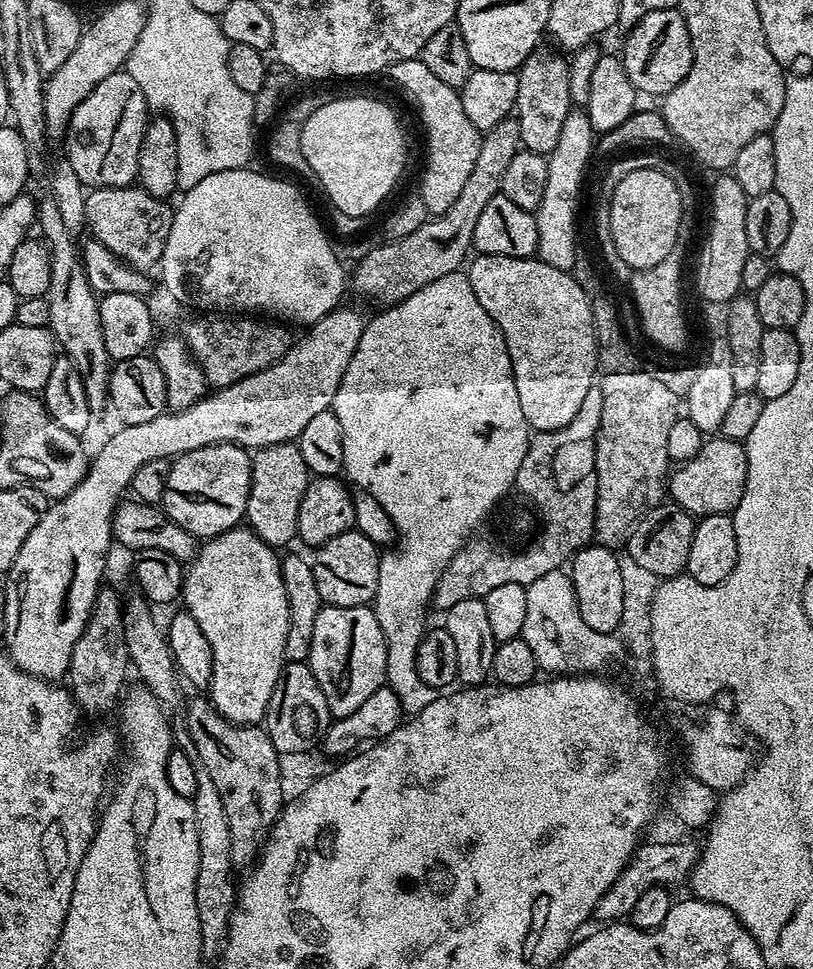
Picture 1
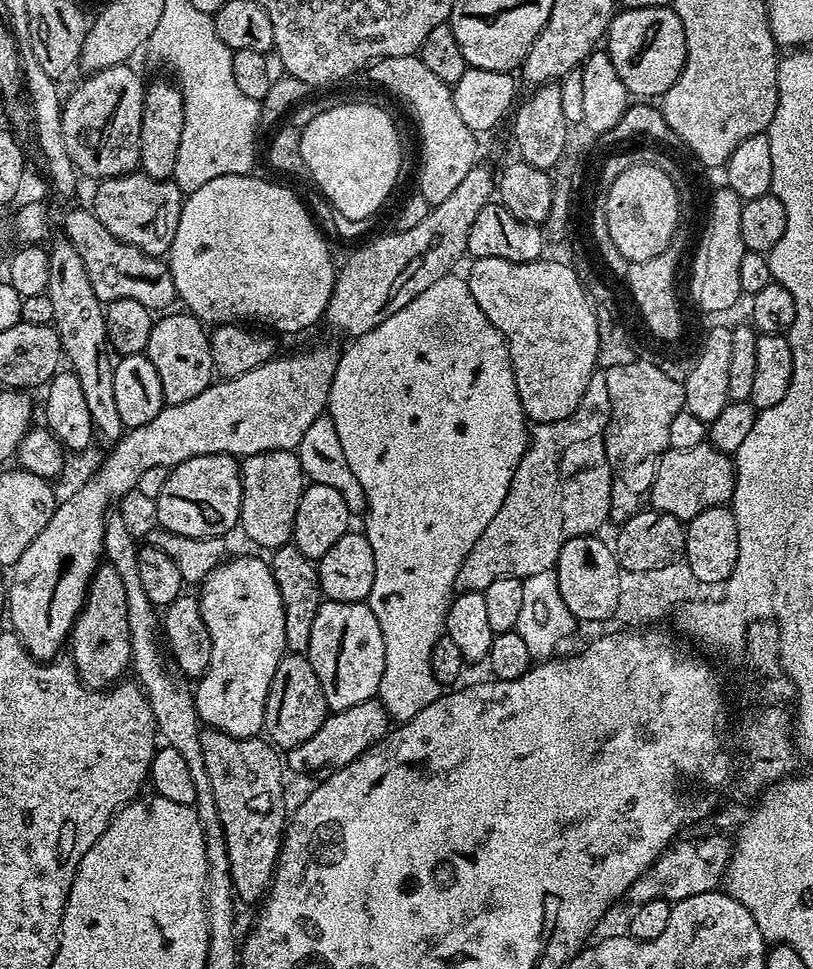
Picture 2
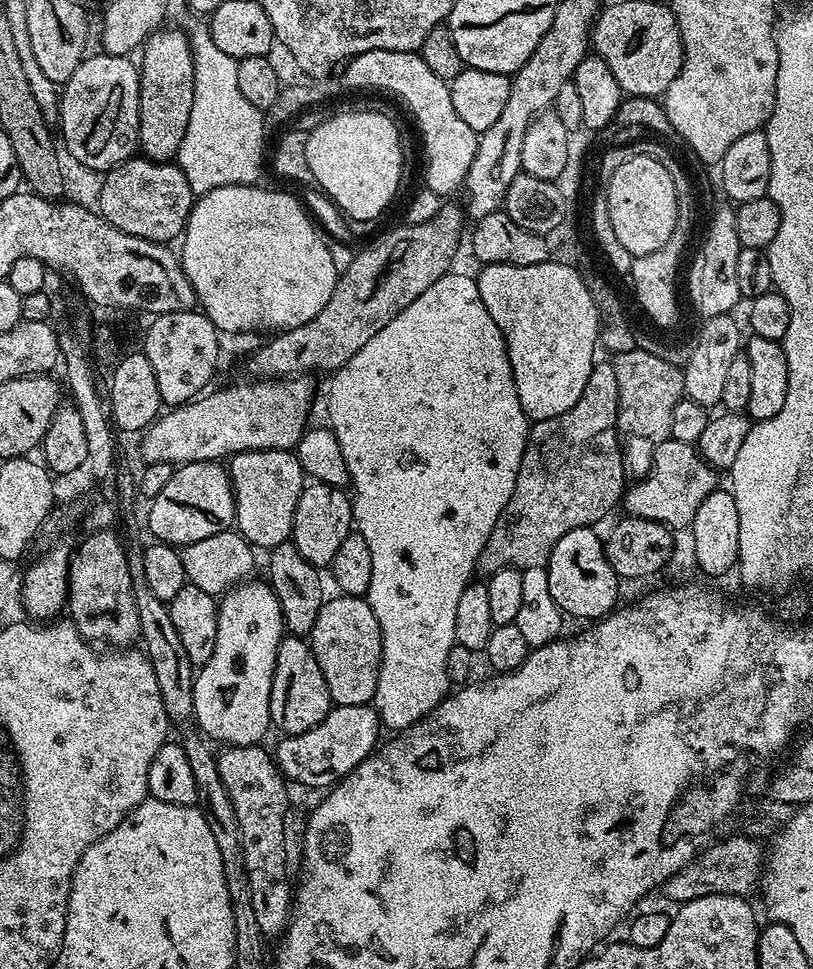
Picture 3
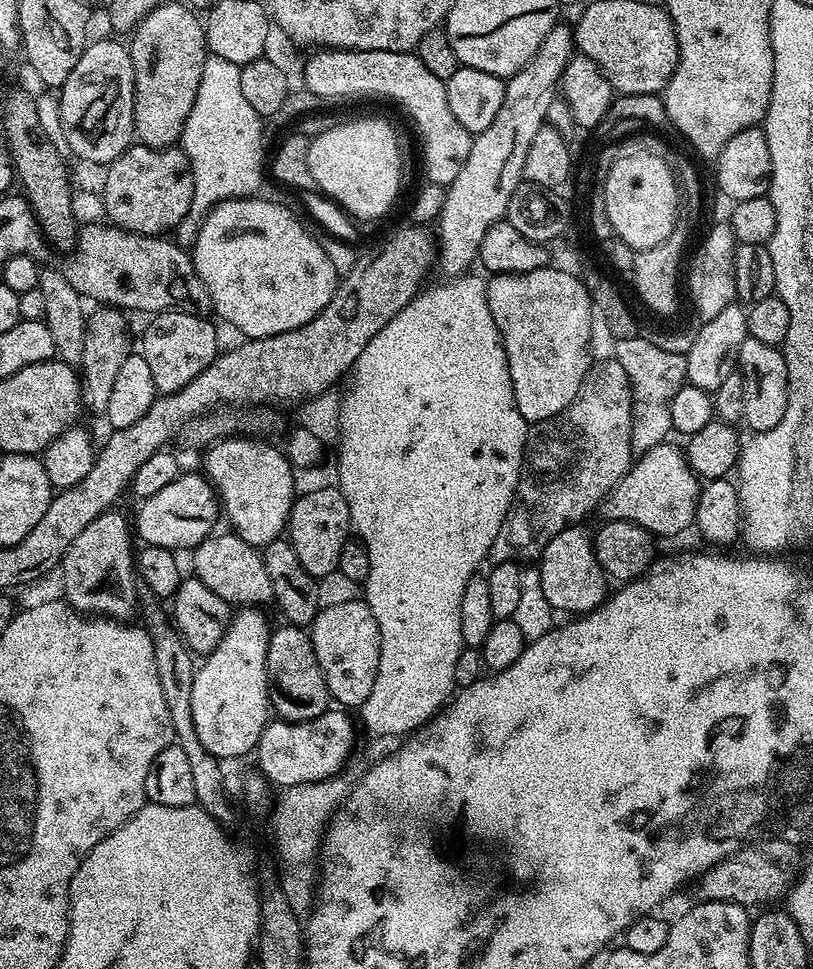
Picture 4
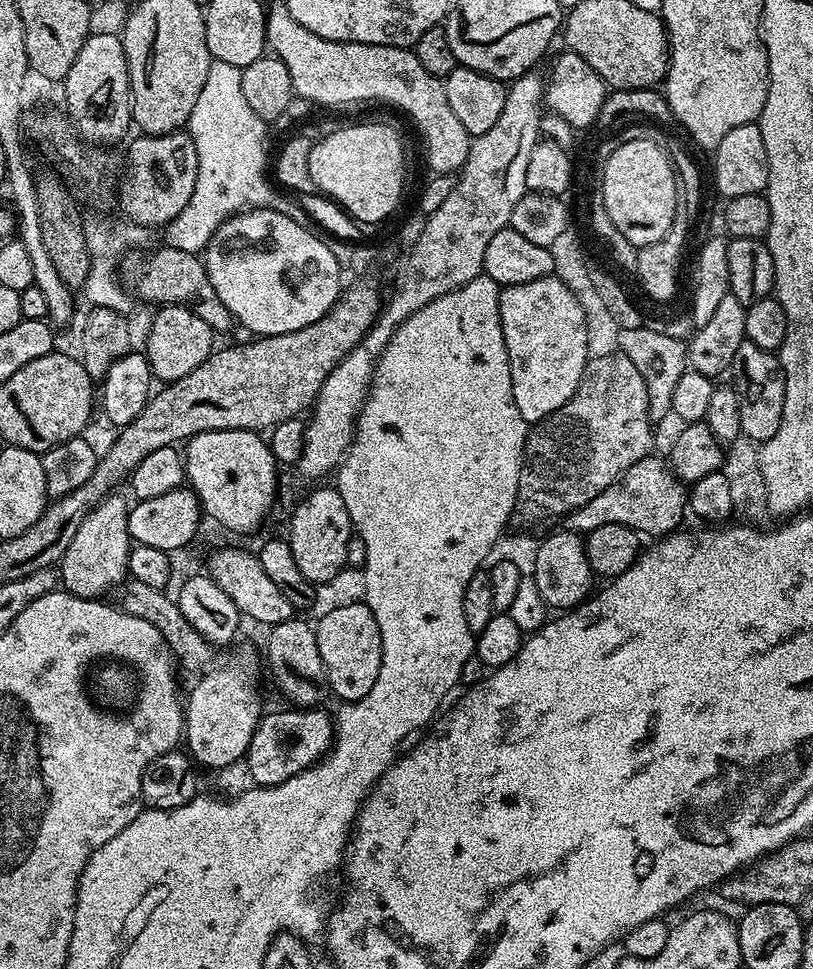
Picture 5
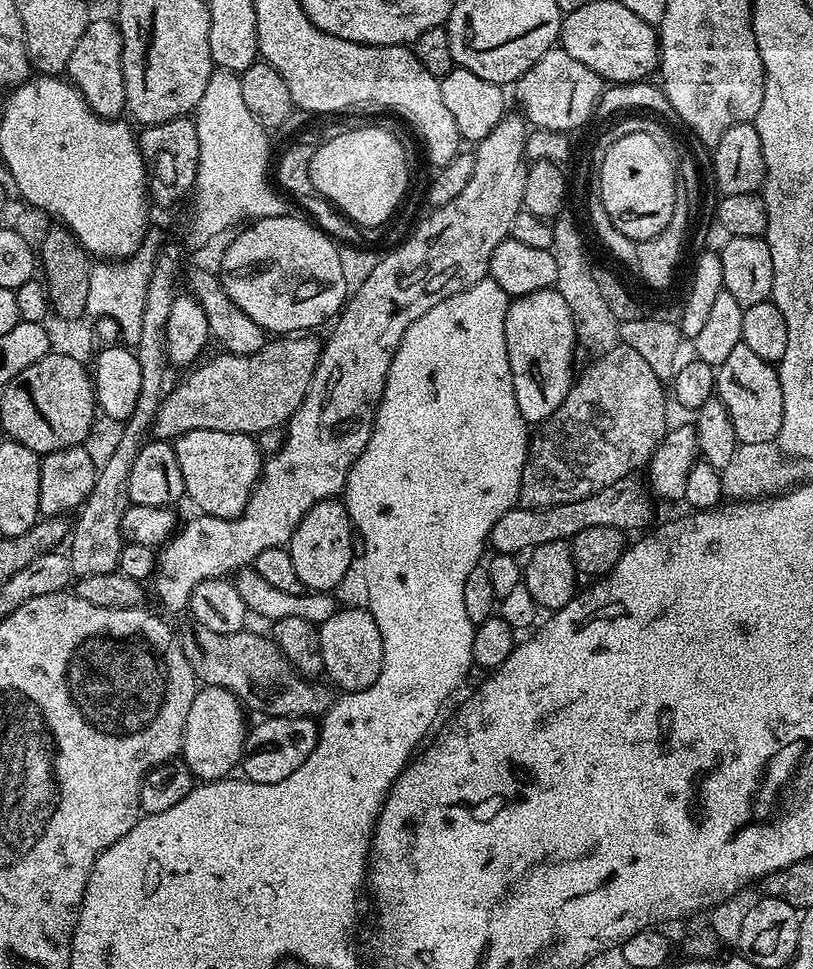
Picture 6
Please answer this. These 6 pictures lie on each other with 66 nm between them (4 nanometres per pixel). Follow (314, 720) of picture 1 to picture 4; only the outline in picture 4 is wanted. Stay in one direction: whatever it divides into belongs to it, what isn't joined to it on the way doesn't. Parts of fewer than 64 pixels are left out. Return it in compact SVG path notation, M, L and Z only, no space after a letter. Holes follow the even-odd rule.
M285 623L268 638L268 682L270 685L270 708L281 720L297 724L328 711L330 697L322 666L314 654L311 635L295 624Z

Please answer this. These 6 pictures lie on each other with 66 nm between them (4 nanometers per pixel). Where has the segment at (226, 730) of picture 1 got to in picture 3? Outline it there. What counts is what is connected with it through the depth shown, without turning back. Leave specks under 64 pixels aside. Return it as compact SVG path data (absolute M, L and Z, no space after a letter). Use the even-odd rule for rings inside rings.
M260 744L228 746L223 751L216 757L218 772L233 804L240 831L242 862L250 884L252 910L261 926L261 937L279 938L288 927L294 895L293 881L288 881L288 836L284 833L284 819L290 810L289 800L284 796L286 781L276 765L275 755Z

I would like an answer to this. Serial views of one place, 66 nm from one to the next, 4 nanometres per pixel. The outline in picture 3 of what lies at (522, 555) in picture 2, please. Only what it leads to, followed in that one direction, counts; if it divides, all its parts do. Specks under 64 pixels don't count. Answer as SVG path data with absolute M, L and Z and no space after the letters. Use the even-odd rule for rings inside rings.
M597 362L592 366L586 390L582 390L582 398L578 398L578 402L574 402L566 414L558 414L558 418L537 420L529 427L528 446L518 470L516 489L494 530L490 530L486 546L482 546L478 565L481 573L484 571L484 574L491 574L499 568L543 568L554 546L558 546L558 538L562 538L562 534L599 525L599 520L606 519L608 512L615 510L619 500L621 503L626 492L626 473L624 455L620 453L620 434L616 430L617 414L618 374L614 374L611 362Z

